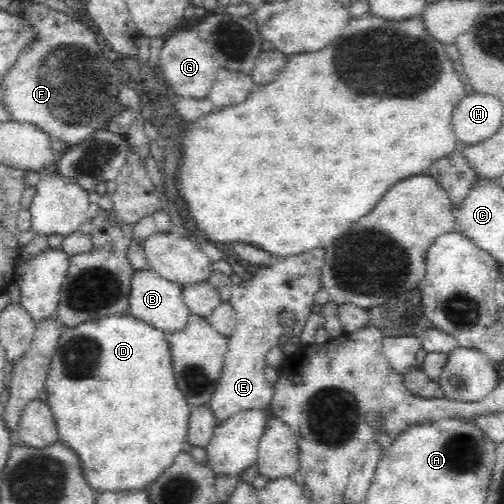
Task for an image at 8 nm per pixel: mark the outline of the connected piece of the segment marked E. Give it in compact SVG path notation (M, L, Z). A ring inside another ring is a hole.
M314 248L314 250L302 254L299 258L290 258L286 261L279 260L279 263L274 266L268 265L268 268L260 270L258 274L254 274L254 277L251 277L251 280L246 282L246 284L235 281L235 290L228 304L235 312L237 326L234 334L228 337L224 362L222 363L218 378L215 380L216 388L207 403L208 409L211 412L211 418L213 418L211 420L212 428L217 428L222 422L240 410L256 406L270 406L272 398L271 386L263 373L266 367L265 356L268 350L278 345L281 336L284 335L288 338L298 336L303 331L308 316L313 311L316 293L323 289L321 269L324 254L324 249Z

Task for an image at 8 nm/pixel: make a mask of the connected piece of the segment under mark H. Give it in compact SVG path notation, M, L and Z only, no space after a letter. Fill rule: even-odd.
M467 89L453 106L451 125L460 141L476 142L497 129L501 124L501 114L498 97Z

